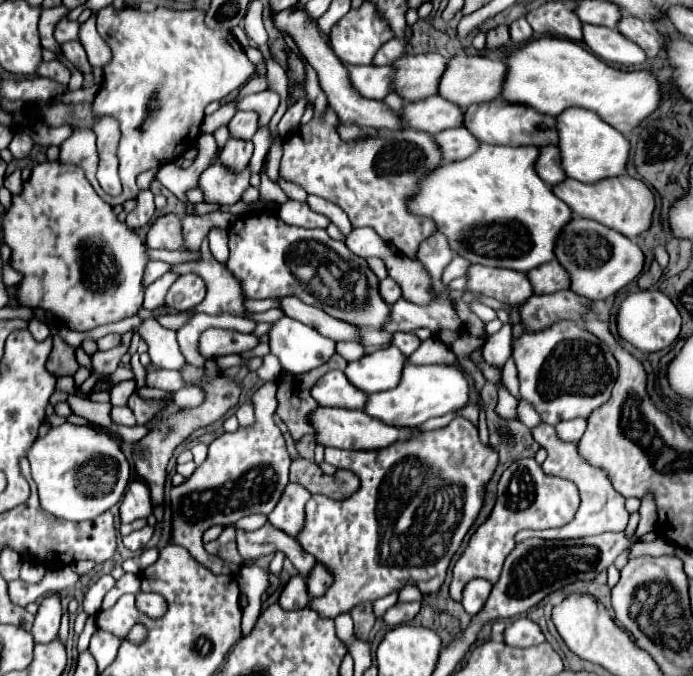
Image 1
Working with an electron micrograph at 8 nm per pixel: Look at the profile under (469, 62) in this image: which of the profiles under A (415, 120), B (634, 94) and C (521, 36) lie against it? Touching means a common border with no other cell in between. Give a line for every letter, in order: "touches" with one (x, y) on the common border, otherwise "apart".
A: touches (452, 101)
B: touches (506, 76)
C: apart

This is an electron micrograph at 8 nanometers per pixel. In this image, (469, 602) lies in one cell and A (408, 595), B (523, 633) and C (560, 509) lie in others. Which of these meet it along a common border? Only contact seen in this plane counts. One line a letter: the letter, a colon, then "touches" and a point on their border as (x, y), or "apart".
A: apart
B: apart
C: touches (472, 579)

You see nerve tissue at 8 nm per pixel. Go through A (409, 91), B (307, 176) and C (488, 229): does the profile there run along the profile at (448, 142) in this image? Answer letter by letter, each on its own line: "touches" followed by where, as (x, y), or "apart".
A: apart
B: touches (439, 148)
C: touches (463, 159)

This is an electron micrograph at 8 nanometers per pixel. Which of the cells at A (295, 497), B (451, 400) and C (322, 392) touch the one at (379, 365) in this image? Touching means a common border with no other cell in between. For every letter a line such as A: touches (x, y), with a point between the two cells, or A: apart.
A: apart
B: touches (394, 386)
C: touches (355, 385)

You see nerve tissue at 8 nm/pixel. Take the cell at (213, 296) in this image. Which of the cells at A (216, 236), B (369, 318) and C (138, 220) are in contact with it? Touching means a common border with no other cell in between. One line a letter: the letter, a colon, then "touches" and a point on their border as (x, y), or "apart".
A: touches (212, 253)
B: touches (238, 279)
C: apart

